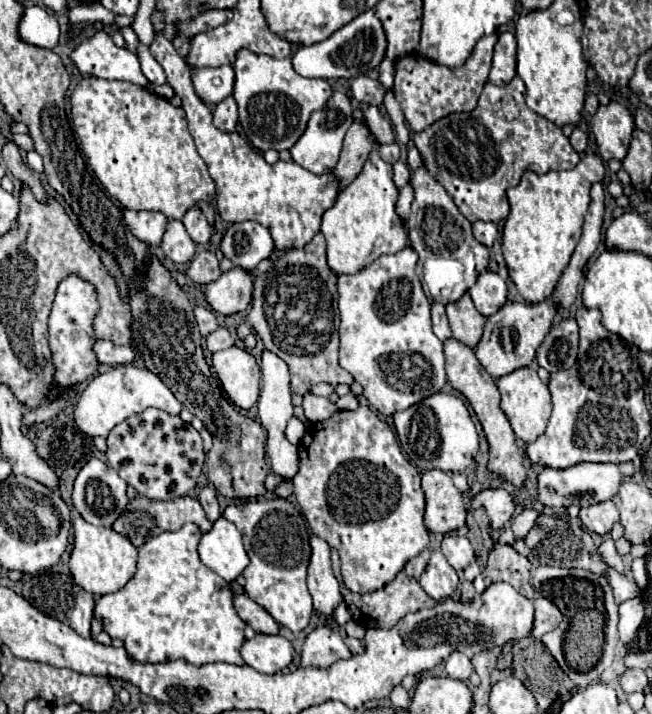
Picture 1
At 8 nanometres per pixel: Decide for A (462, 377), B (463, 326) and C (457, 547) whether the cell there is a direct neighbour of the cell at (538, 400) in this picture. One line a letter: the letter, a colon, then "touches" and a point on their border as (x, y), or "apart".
A: touches (505, 413)
B: apart
C: apart

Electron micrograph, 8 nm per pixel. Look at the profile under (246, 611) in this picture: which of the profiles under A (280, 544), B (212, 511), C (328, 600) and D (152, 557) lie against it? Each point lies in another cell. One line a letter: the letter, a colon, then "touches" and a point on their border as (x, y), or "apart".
A: touches (263, 607)
B: apart
C: apart
D: touches (236, 611)

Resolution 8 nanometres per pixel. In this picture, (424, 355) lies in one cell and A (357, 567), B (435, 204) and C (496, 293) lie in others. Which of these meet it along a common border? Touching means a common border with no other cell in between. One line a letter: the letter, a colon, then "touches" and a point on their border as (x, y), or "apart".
A: touches (373, 409)
B: touches (416, 262)
C: apart

